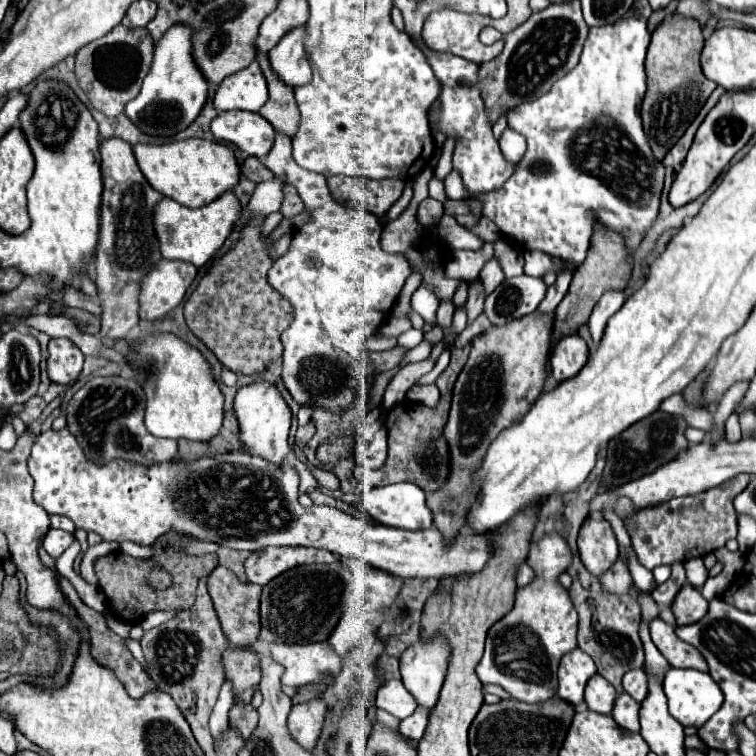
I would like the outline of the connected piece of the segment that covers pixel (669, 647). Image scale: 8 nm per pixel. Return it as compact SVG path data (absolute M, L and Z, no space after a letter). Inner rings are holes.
M654 619L650 623L650 635L658 651L668 659L672 667L690 667L698 671L708 671L708 663L704 661L702 653L696 647L678 639L674 627L664 623L662 619Z

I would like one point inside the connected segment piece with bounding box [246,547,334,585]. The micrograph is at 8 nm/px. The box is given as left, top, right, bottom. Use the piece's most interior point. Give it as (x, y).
(262, 565)

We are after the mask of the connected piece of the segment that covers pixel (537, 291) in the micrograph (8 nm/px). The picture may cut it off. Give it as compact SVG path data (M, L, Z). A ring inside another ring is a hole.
M520 275L504 279L494 289L494 293L486 297L484 313L488 315L492 325L504 325L512 319L536 311L544 297L546 297L546 285L538 277Z

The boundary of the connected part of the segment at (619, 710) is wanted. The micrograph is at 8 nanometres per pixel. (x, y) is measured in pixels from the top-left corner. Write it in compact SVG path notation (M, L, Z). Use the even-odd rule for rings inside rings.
M622 693L622 695L616 699L616 703L614 703L612 717L614 717L614 721L616 721L622 729L632 731L632 733L638 733L638 731L640 731L638 711L640 711L640 703L634 701L632 697L628 697L628 693Z

